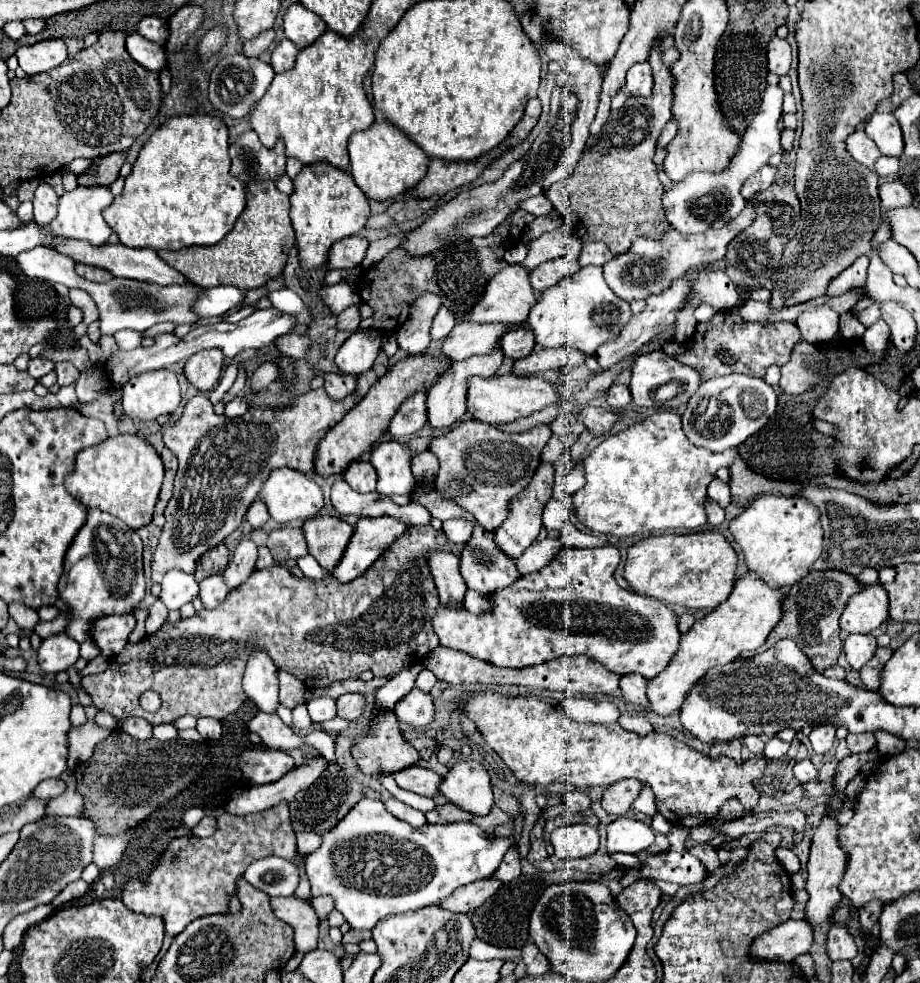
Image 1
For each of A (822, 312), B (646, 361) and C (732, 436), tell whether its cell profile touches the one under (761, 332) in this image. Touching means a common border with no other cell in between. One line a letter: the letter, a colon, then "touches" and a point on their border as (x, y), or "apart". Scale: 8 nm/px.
A: touches (799, 330)
B: touches (690, 365)
C: touches (734, 373)

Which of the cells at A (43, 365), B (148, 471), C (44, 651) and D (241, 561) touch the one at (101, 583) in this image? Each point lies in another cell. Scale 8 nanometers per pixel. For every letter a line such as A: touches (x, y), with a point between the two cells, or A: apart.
A: apart
B: touches (114, 515)
C: touches (71, 637)
D: apart

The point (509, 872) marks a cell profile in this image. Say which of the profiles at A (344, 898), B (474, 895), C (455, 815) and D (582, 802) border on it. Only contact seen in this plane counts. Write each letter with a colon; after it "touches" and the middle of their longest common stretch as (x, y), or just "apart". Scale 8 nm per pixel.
A: touches (499, 863)
B: touches (496, 879)
C: apart
D: apart

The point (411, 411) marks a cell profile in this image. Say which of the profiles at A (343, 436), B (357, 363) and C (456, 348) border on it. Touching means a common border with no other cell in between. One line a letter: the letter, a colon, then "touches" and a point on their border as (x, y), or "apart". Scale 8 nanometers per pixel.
A: touches (401, 404)
B: apart
C: apart

